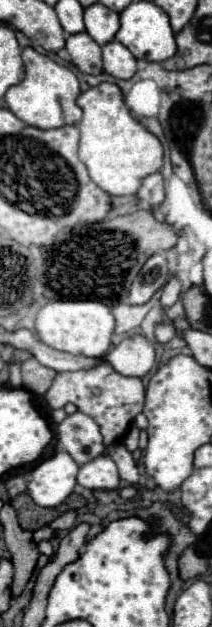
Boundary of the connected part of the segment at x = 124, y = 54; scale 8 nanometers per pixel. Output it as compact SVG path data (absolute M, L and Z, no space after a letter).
M117 40L103 44L103 70L115 78L131 78L137 72L135 56Z

